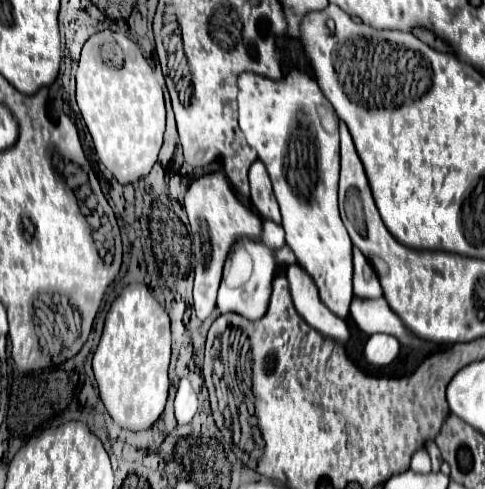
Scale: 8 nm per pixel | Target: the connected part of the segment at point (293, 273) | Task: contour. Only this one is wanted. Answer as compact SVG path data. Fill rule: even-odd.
M291 265L287 269L287 279L289 279L289 289L293 297L295 309L301 313L301 317L317 329L321 335L327 335L335 341L345 343L349 339L349 325L345 319L335 317L321 301L319 293L315 289L315 283L299 265Z

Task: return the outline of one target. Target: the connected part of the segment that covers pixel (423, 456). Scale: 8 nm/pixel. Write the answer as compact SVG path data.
M419 449L413 459L411 459L411 471L417 471L417 473L429 473L431 471L431 461L429 461L429 455L425 449Z

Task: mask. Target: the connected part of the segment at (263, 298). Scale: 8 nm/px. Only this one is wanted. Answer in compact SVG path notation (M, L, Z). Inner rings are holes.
M241 239L241 245L253 259L253 273L241 287L219 287L217 307L221 313L237 313L249 321L265 315L271 295L271 281L275 275L275 249L253 239Z

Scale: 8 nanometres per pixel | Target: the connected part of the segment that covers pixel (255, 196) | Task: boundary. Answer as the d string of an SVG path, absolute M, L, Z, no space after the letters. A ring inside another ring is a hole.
M255 161L249 169L249 185L251 185L251 203L257 209L257 213L263 219L281 223L281 215L279 215L279 205L275 201L273 189L271 189L271 181L267 175L267 169L263 163Z

